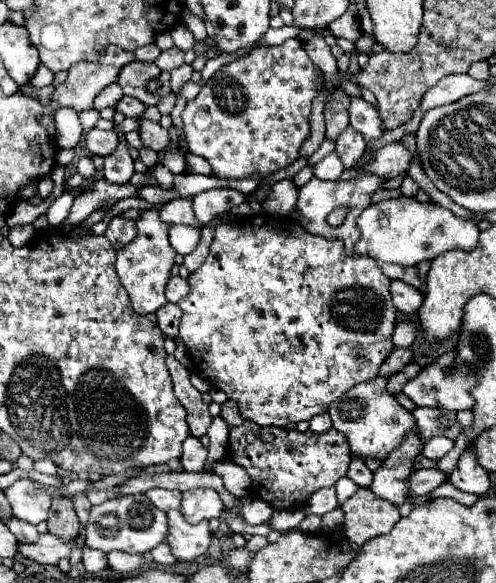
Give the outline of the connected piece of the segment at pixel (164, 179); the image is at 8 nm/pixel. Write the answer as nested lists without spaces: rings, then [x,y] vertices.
[[[158,163],[158,165],[154,167],[152,173],[154,173],[154,177],[158,179],[158,183],[160,183],[164,189],[170,189],[170,187],[172,187],[172,183],[174,183],[174,175],[172,175],[164,165]]]

